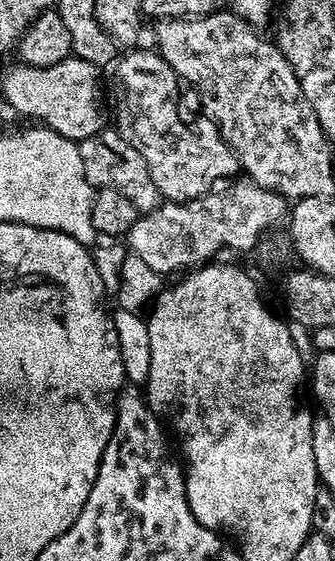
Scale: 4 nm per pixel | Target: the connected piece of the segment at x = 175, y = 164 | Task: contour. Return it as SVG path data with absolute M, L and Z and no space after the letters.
M131 50L116 63L116 130L124 137L124 141L128 141L128 145L132 145L132 149L136 149L136 153L144 157L159 196L171 202L186 202L205 195L214 181L224 181L235 176L239 170L238 159L223 141L218 124L209 116L200 115L196 121L196 130L182 119L176 103L180 83L175 71L155 50L142 50Z

